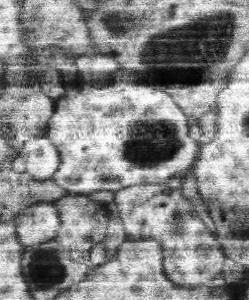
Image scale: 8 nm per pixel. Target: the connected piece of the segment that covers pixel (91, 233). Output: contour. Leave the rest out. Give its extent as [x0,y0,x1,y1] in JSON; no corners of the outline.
[52,195,110,263]

